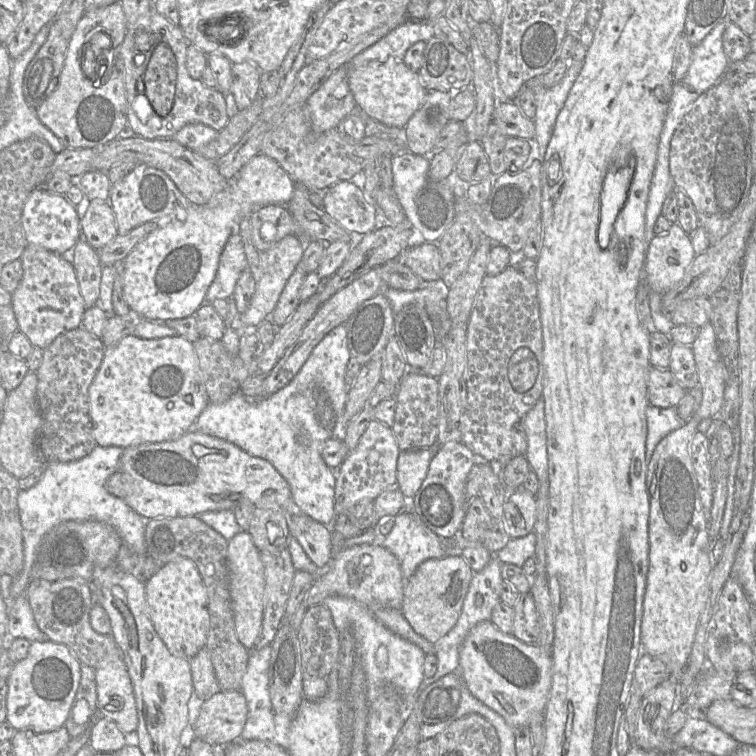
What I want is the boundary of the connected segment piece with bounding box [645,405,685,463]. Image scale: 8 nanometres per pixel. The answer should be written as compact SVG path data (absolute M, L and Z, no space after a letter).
M653 405L646 408L646 420L645 460L648 463L657 444L685 421L678 416L676 407L660 408Z

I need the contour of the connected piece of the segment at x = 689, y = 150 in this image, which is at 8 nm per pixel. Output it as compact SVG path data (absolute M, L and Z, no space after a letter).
M720 81L704 92L675 130L669 150L669 169L675 183L692 201L700 226L707 233L710 244L724 237L739 219L748 200L752 184L751 114L743 100L740 84Z

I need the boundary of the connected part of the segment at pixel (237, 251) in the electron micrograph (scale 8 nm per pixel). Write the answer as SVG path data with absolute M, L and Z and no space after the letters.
M234 233L221 253L215 278L205 296L205 303L231 298L238 279L247 267L243 239L238 233Z

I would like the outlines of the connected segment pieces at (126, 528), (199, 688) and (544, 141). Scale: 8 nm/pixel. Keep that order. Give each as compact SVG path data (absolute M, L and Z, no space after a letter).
M96 445L90 454L88 454L87 456L85 456L79 460L65 462L65 463L53 462L53 463L46 464L46 466L44 467L44 472L43 472L41 479L33 487L27 489L27 490L19 491L18 496L17 496L17 506L18 506L19 517L20 517L20 522L21 522L21 526L22 526L22 536L23 536L23 568L22 568L21 572L19 573L19 577L29 577L29 582L30 582L30 573L31 573L32 567L34 565L34 562L35 562L35 559L37 556L37 552L38 552L38 548L40 546L40 543L41 543L43 537L53 527L55 527L58 524L65 522L65 521L96 520L96 521L104 522L104 523L112 526L115 529L115 531L118 533L118 535L120 536L120 538L122 540L122 544L127 546L128 551L130 553L134 553L138 556L143 556L143 557L146 556L145 527L146 527L147 521L150 519L147 519L147 518L141 516L140 514L136 513L132 508L130 508L126 504L126 502L123 499L113 496L106 489L106 481L107 481L108 477L110 475L112 475L114 472L116 472L117 471L116 469L119 469L120 458L123 453L123 450L124 449L122 449L121 447L117 447L117 446L101 447L101 446Z
M203 647L194 657L189 660L193 691L205 700L220 691L209 651Z
M569 61L565 76L551 88L544 87L540 77L533 78L525 84L533 90L535 95L536 116L533 122L536 128L535 139L539 145L538 160L541 162L551 139L557 116L583 65L584 61Z

